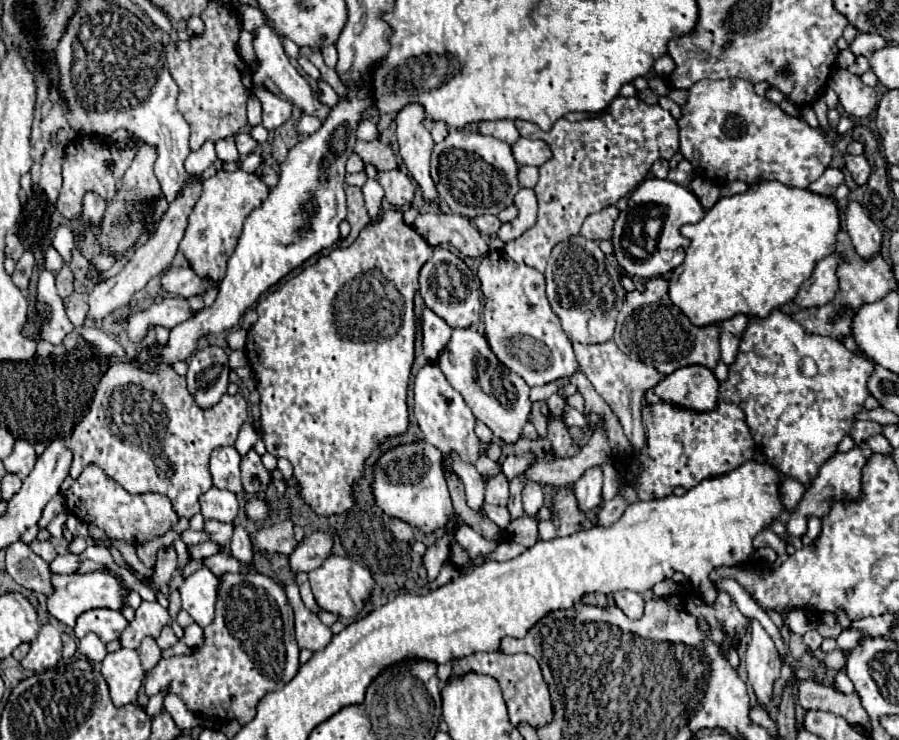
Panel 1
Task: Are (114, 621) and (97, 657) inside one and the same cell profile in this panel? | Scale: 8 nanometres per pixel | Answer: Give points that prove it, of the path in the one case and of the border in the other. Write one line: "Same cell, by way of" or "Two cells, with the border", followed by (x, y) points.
Two cells, with the border (78, 640), (84, 638), (88, 633), (94, 633), (96, 634), (96, 636), (98, 636), (98, 638), (100, 638), (100, 640), (104, 644), (107, 645)

